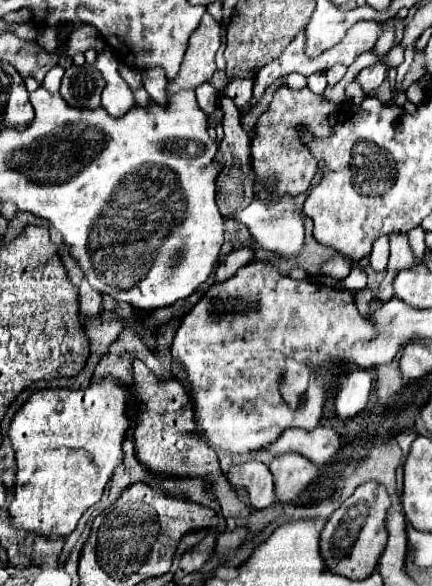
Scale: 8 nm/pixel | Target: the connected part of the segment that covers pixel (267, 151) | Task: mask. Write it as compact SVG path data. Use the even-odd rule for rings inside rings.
M281 85L271 101L271 117L263 115L259 117L257 125L255 125L255 137L251 143L251 167L255 171L255 199L267 201L267 199L277 199L281 195L291 195L297 197L301 193L305 193L309 189L309 183L317 171L317 159L311 155L311 151L307 149L307 145L301 141L299 137L299 129L307 129L311 131L315 137L327 137L333 133L335 127L335 111L337 105L333 105L323 93L317 95L311 89L291 89L287 85Z

